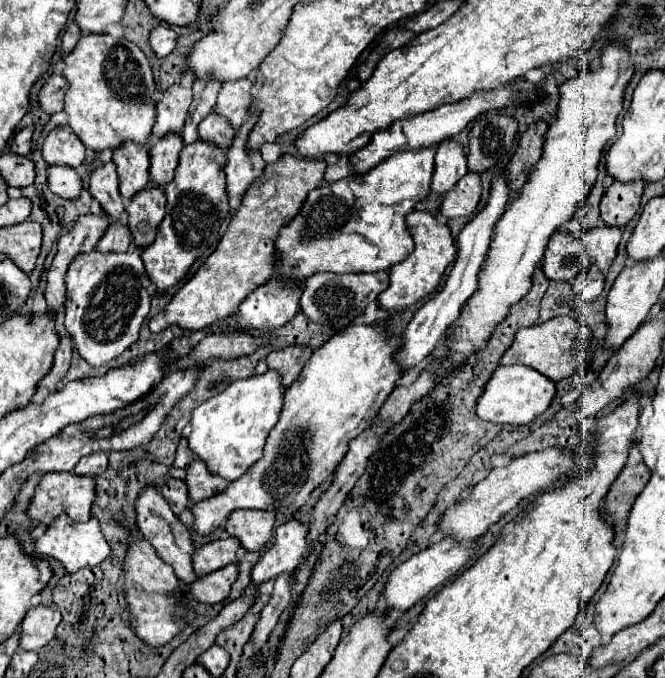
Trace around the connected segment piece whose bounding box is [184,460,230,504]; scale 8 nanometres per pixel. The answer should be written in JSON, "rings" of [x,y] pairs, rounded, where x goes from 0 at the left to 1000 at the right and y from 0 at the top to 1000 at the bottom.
{"rings":[[[292,678],[280,690],[280,696],[283,696],[283,702],[277,711],[283,717],[283,735],[292,743],[334,726],[346,714],[343,708],[322,708],[322,702],[316,702],[310,696],[310,684],[304,684],[304,678]]]}

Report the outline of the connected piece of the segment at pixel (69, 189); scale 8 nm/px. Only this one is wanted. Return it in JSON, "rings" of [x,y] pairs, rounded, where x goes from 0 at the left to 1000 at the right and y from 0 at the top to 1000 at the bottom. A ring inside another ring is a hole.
{"rings":[[[72,245],[72,277],[90,289],[90,292],[117,292],[120,280],[123,280],[123,263],[117,260],[117,254],[105,245]]]}

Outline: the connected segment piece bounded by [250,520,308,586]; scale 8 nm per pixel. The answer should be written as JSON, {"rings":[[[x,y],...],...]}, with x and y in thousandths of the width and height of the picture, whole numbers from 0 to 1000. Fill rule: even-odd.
{"rings":[[[445,767],[418,776],[412,805],[397,814],[397,820],[382,832],[376,844],[379,864],[388,864],[400,855],[412,855],[427,844],[442,844],[454,832],[457,817],[463,811],[460,788],[463,776]]]}

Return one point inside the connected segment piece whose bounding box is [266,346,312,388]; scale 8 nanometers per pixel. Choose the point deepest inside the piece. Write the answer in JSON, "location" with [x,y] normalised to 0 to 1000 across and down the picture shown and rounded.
{"location":[433,534]}

